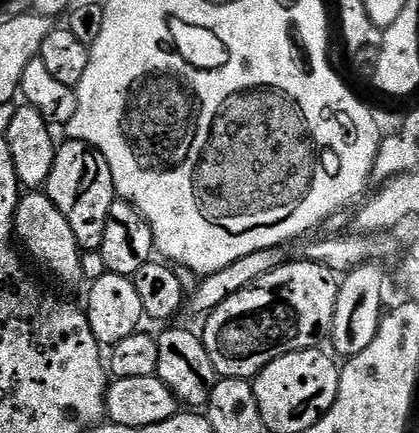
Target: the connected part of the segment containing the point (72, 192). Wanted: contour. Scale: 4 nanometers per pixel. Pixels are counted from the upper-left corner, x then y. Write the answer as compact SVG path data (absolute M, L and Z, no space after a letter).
M71 139L65 142L57 148L46 192L54 207L66 215L66 223L70 223L70 231L74 231L81 250L99 251L102 235L106 235L106 219L110 219L110 207L118 200L114 175L110 175L110 163L106 163L93 145Z

